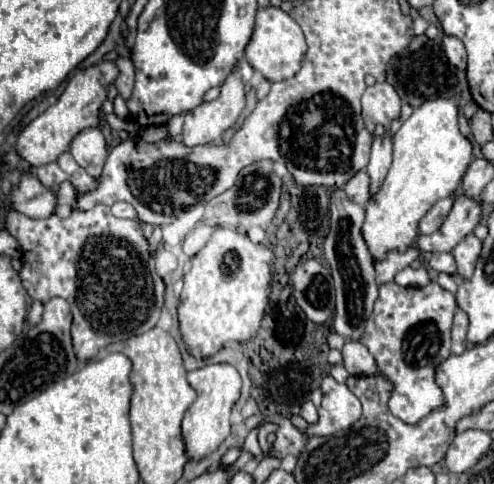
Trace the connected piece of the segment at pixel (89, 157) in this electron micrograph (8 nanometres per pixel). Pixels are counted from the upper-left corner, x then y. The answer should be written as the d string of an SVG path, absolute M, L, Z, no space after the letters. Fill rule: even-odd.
M98 128L82 130L70 146L70 152L74 160L86 168L86 166L102 166L106 162L108 150L106 150L106 140Z

